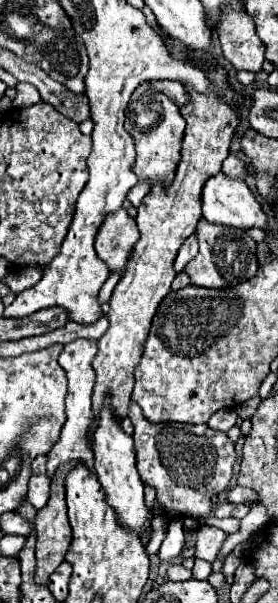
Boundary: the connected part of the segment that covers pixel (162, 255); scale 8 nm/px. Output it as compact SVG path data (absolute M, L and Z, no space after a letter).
M189 90L189 94L193 94L193 102L181 108L187 128L183 134L181 160L177 164L175 176L171 184L157 182L143 198L139 214L135 218L141 238L109 300L109 330L99 338L99 352L93 360L93 368L97 372L93 392L95 414L97 410L101 410L101 396L111 394L117 418L127 416L127 406L133 392L133 372L141 360L151 320L157 312L159 302L169 294L171 282L177 274L173 270L175 256L185 238L189 238L197 228L197 222L201 218L201 190L205 182L221 170L221 162L229 156L229 144L237 128L233 110L229 110L229 106L225 106L223 102L217 102L217 94L213 92L197 94L195 90Z

